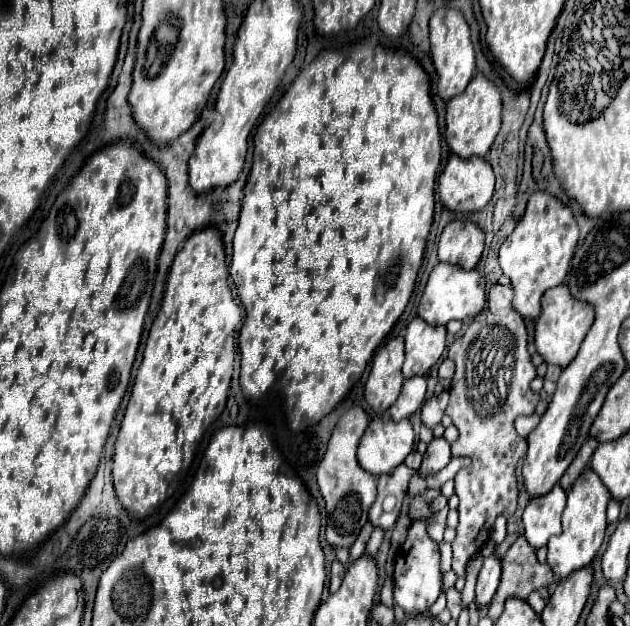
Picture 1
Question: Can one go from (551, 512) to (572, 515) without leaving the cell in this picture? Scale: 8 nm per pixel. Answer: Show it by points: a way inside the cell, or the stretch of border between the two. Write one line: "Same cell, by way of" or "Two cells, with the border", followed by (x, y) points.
Two cells, with the border (547, 547), (549, 540), (553, 536), (559, 535), (562, 532), (561, 518), (563, 510), (566, 506), (567, 492)

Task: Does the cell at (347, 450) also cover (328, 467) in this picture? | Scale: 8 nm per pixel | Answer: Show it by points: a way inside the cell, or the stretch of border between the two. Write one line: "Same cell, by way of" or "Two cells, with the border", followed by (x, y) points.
Same cell, by way of (339, 461)

